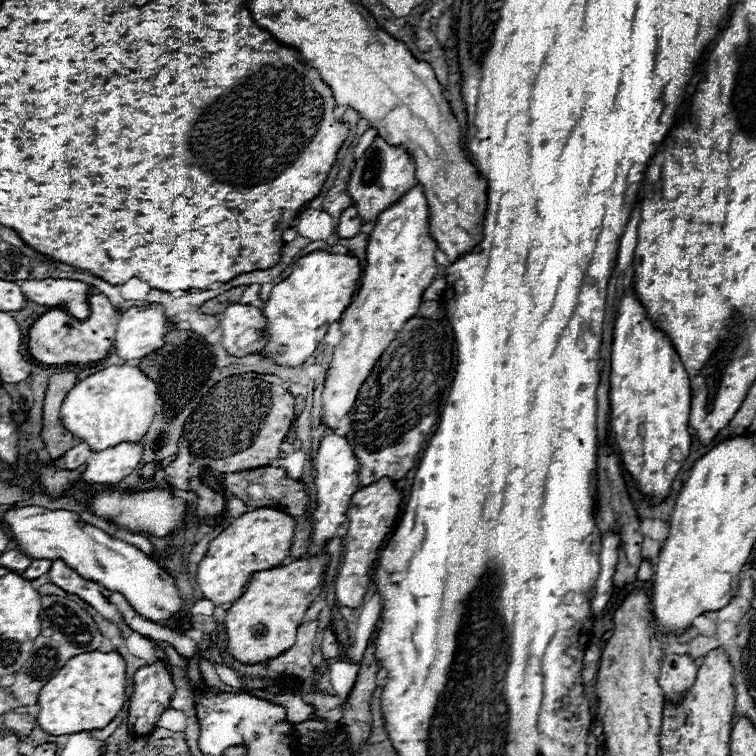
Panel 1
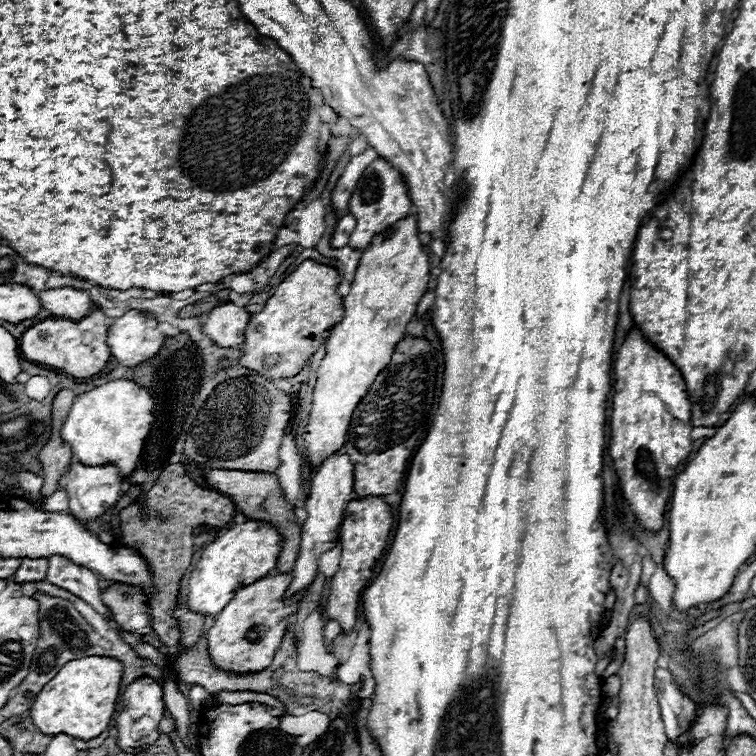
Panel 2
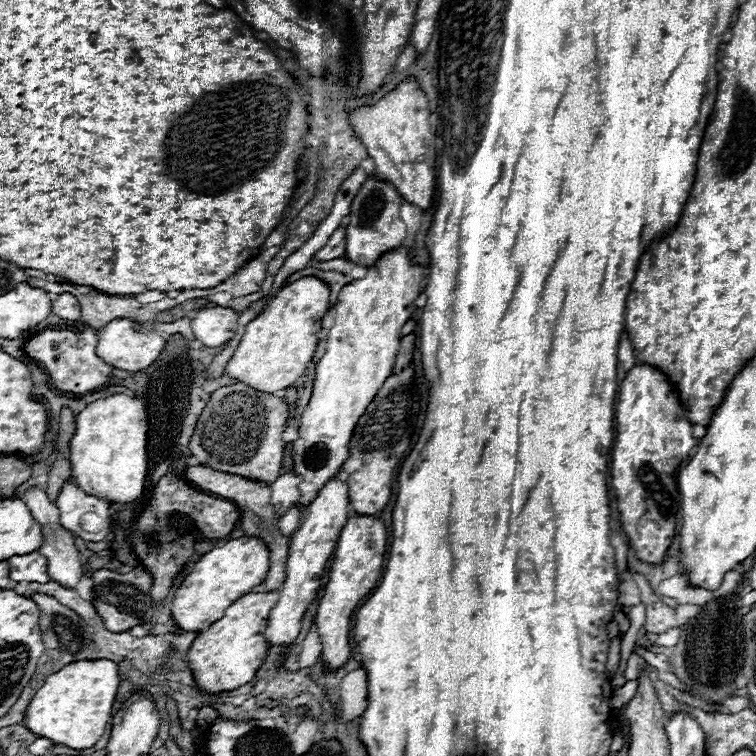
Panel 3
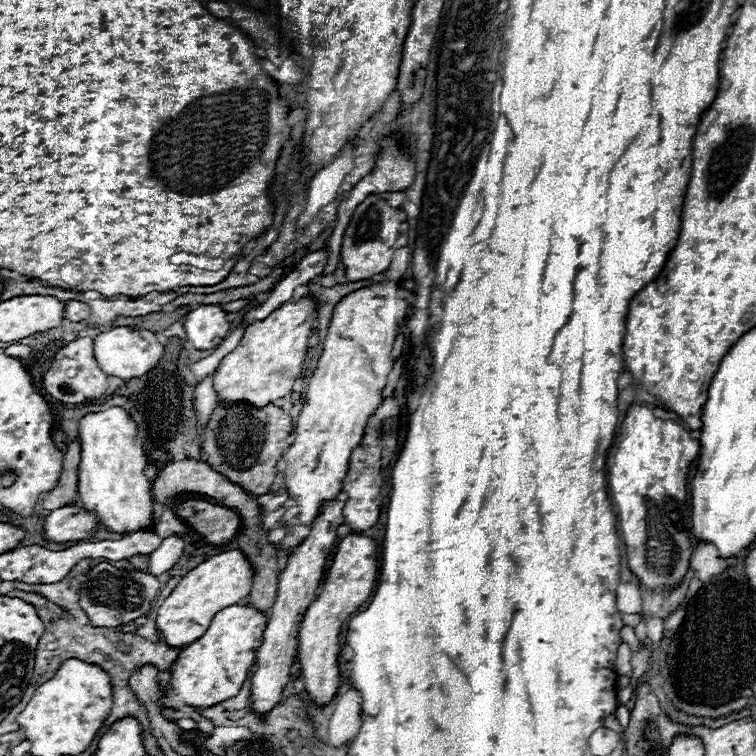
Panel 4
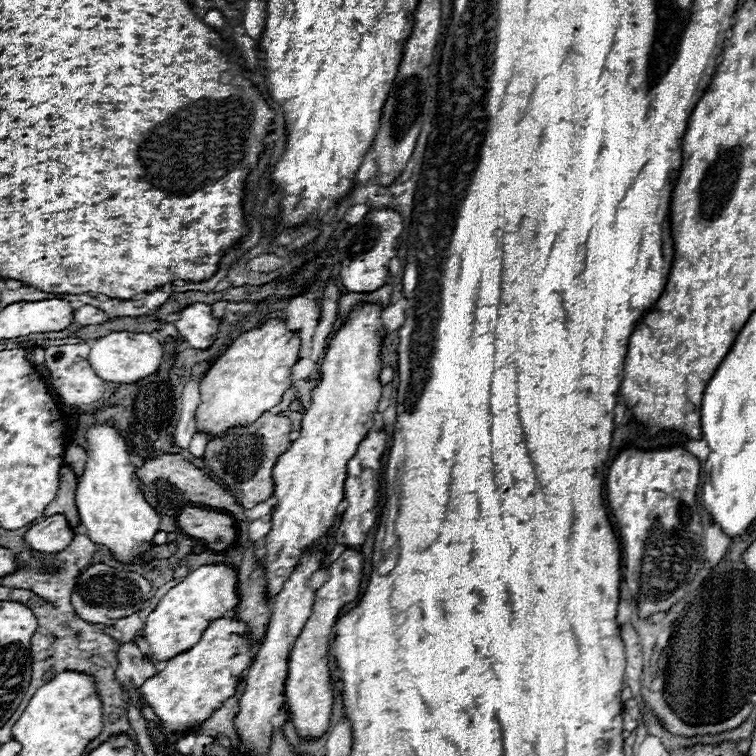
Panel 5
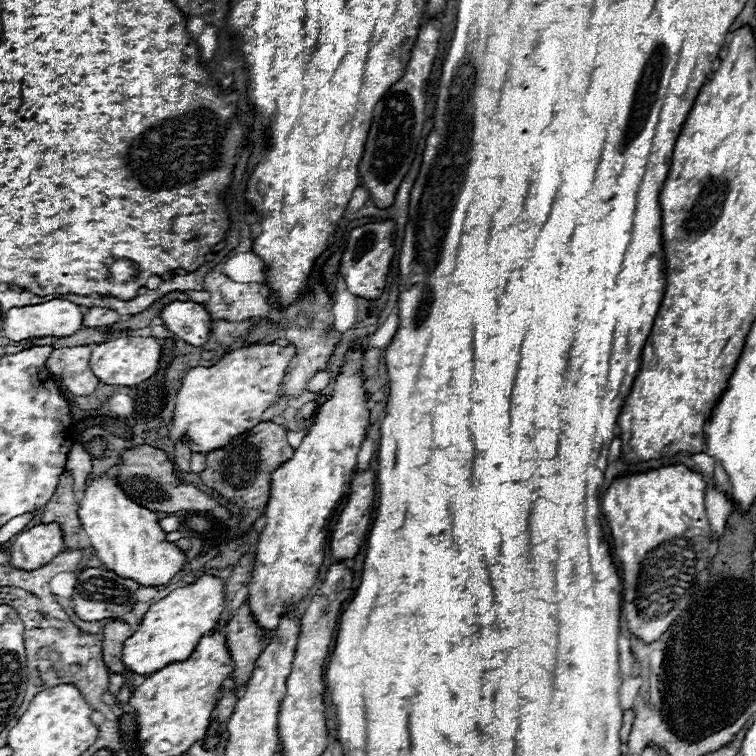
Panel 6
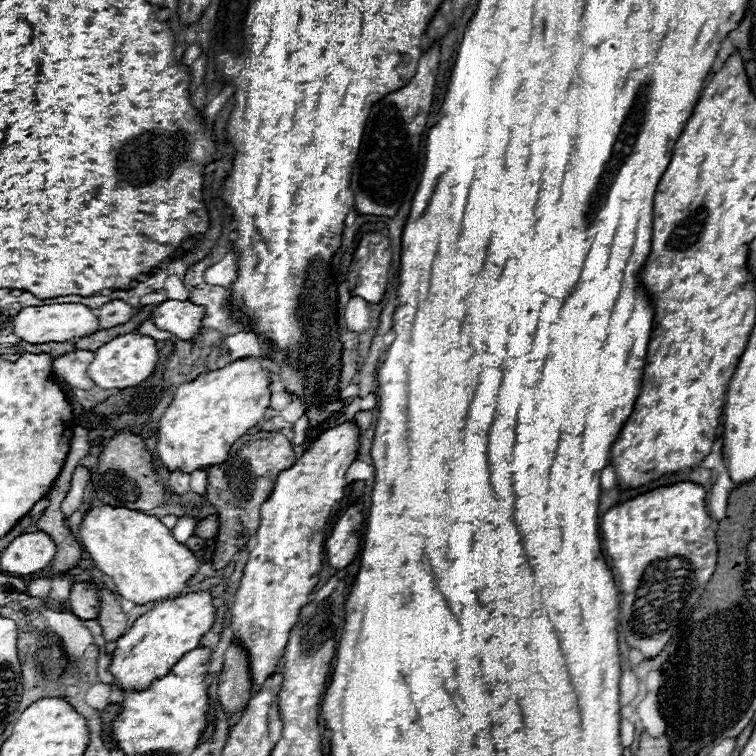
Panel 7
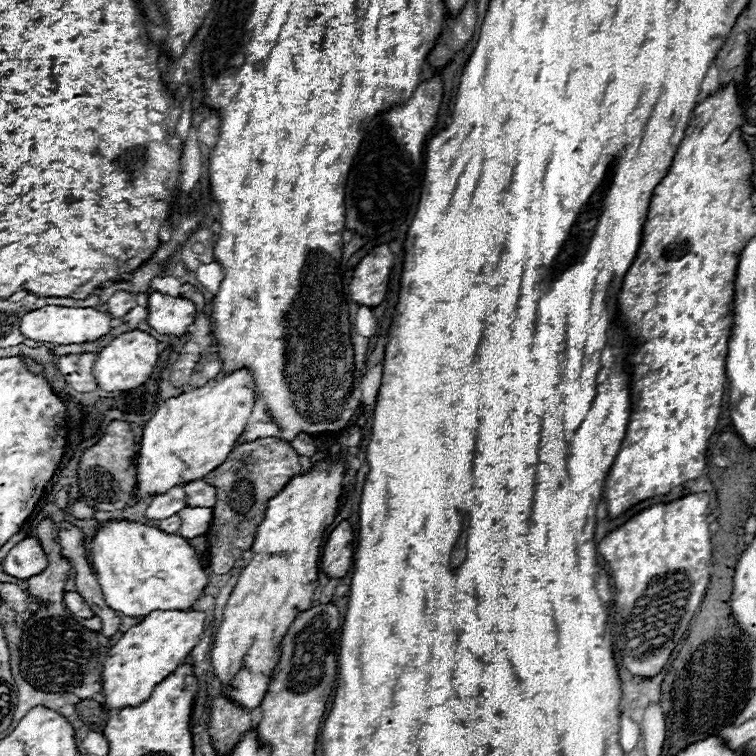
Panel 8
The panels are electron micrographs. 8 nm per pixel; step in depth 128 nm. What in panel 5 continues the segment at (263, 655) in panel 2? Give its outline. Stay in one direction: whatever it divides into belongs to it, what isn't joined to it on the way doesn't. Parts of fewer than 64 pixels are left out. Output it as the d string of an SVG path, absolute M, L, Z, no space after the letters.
M220 618L204 630L194 648L174 656L166 662L162 672L148 678L140 686L140 694L158 716L160 732L166 738L164 744L176 744L186 734L192 734L194 726L200 728L204 720L208 720L212 712L236 692L240 674L250 666L252 658L254 652L246 636L246 624L238 622L236 618Z

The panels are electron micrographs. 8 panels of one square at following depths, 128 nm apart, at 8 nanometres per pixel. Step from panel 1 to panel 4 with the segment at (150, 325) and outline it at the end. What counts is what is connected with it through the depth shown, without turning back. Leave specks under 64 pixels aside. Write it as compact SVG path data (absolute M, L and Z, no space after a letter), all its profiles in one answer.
M118 326L108 332L102 332L94 340L94 358L100 366L100 370L106 376L116 376L120 380L132 380L140 378L148 370L152 370L158 360L162 358L162 344L158 344L156 334L150 330L138 330L138 328L128 328L128 326Z

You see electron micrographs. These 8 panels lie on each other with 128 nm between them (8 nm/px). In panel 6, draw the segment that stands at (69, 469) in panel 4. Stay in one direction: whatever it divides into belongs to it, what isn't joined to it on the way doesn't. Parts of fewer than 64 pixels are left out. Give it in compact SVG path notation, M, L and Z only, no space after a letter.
M64 472L60 476L58 488L50 502L46 504L44 512L40 514L44 524L56 522L64 534L64 548L74 550L78 548L78 532L80 532L80 520L78 520L78 500L74 496L74 478L70 472Z

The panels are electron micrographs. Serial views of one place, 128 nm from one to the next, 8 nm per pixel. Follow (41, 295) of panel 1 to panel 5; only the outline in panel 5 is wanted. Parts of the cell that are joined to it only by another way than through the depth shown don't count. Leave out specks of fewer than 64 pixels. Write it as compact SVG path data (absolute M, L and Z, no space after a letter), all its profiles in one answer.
M88 304L74 312L74 324L76 324L76 326L104 324L104 322L108 322L108 320L110 320L110 318L108 318L102 310L98 310L98 308L94 308L94 306L88 306Z

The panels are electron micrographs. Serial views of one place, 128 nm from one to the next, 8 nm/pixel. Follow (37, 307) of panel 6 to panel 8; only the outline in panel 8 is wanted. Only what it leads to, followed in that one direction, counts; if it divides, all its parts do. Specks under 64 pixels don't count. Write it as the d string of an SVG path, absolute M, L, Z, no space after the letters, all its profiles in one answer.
M44 306L40 310L32 310L22 318L20 332L36 342L50 342L50 344L82 344L94 342L106 336L112 326L112 316L108 312L100 312L96 308L66 308L66 306Z

